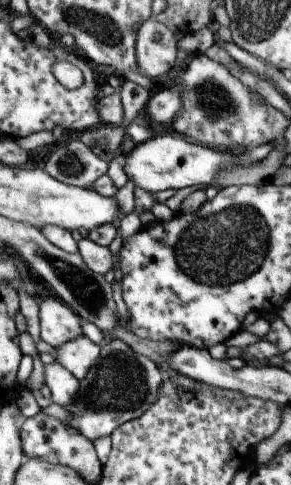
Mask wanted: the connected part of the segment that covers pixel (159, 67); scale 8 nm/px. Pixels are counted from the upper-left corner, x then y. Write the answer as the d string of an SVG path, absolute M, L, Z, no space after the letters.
M151 17L141 24L135 40L136 70L152 80L174 67L179 37L162 22Z

